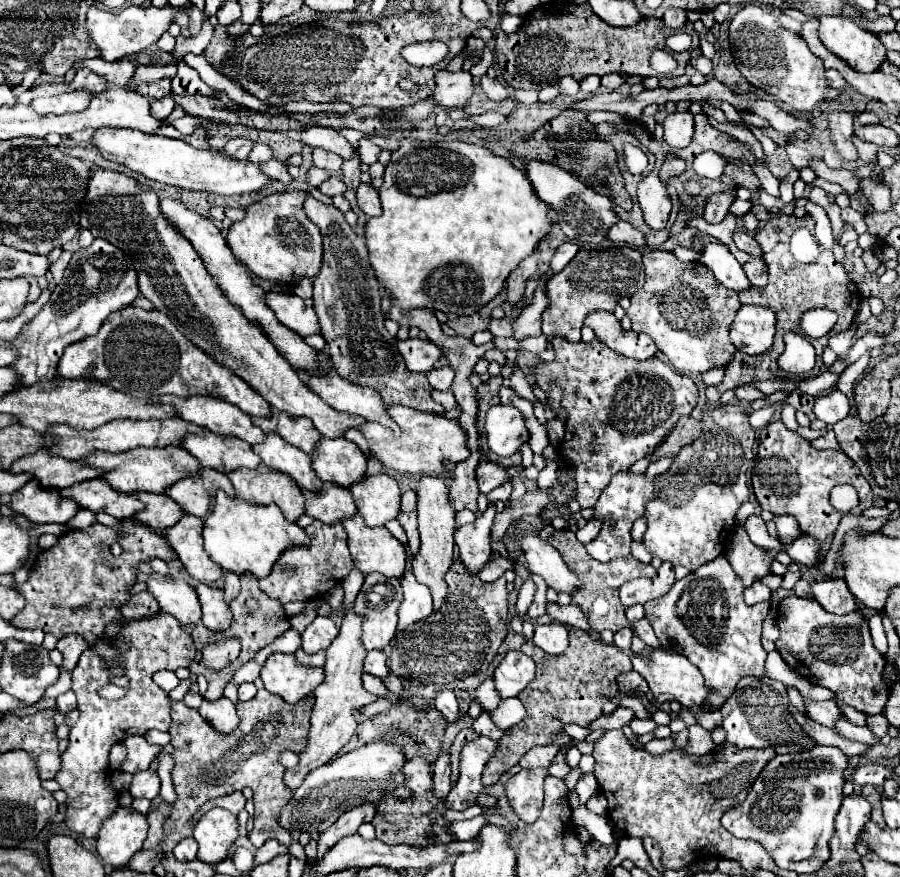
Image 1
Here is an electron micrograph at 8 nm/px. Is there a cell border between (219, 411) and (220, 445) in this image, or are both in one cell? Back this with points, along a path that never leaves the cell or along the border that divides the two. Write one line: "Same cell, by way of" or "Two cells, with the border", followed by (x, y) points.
Two cells, with the border (205, 429), (210, 430), (210, 432), (215, 432), (219, 435), (241, 438), (242, 440), (248, 442), (248, 444), (252, 445)

